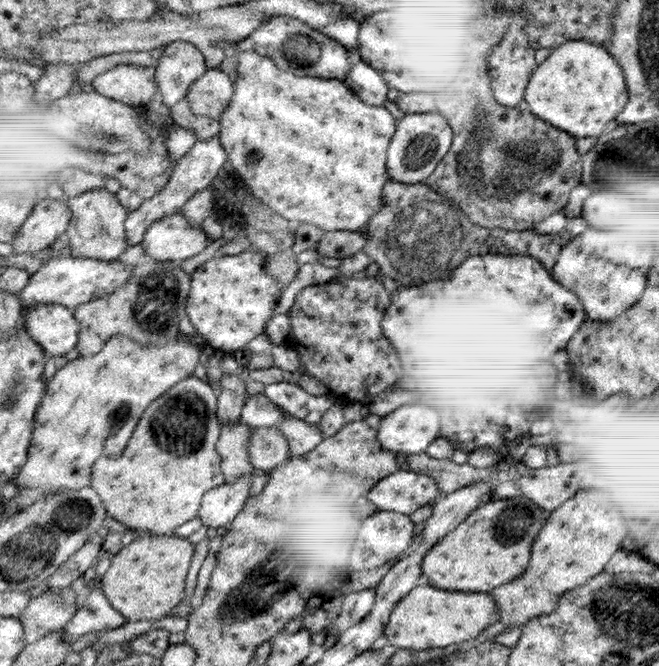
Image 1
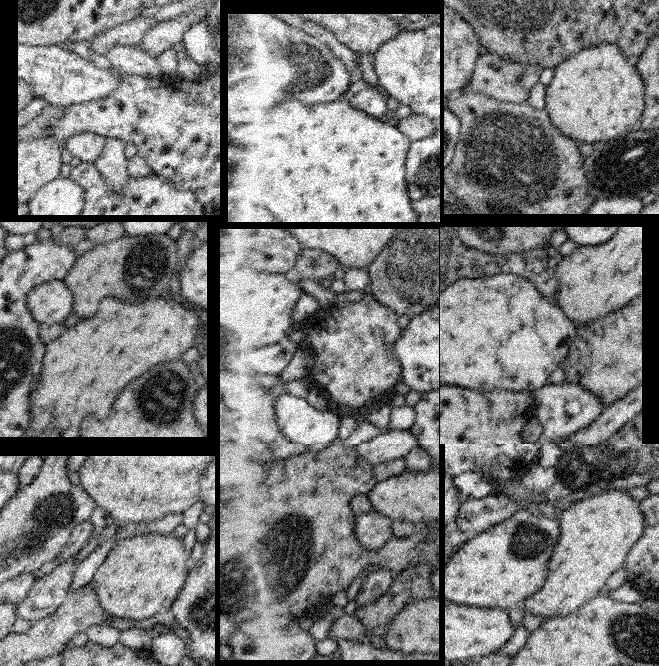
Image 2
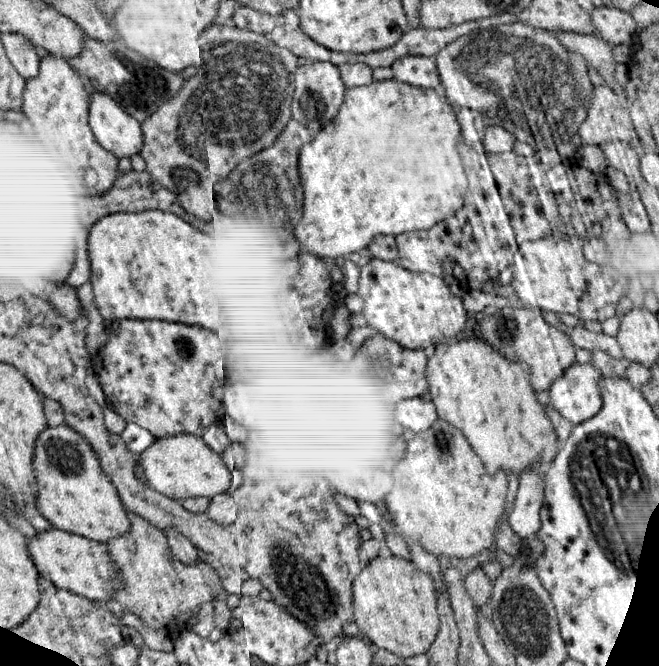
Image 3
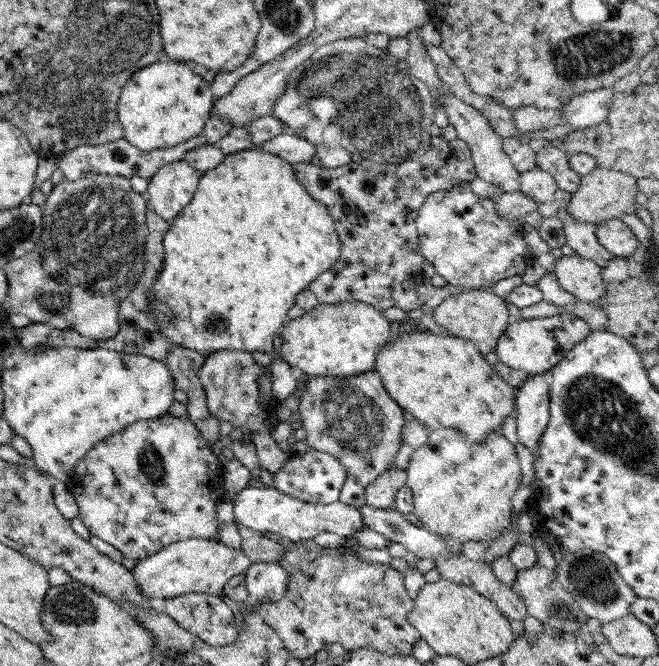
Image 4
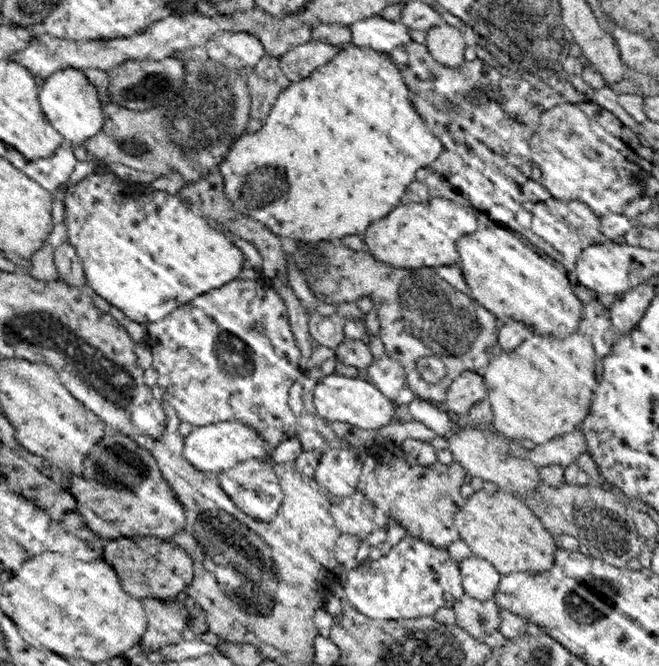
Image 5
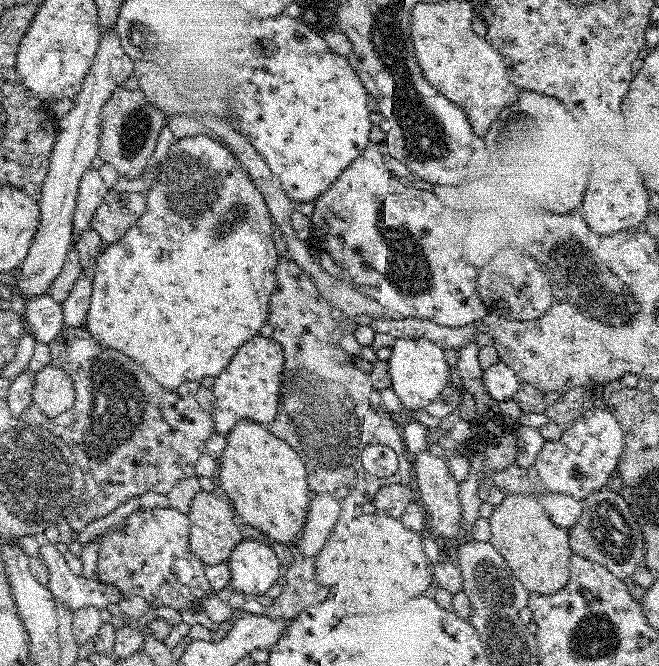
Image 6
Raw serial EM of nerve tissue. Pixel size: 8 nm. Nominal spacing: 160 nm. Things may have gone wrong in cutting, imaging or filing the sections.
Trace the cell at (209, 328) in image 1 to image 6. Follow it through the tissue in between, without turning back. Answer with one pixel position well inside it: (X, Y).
(250, 388)

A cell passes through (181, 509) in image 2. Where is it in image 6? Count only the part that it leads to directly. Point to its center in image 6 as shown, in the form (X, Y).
(377, 564)

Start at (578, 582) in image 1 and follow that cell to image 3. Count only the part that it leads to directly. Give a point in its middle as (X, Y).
(7, 412)

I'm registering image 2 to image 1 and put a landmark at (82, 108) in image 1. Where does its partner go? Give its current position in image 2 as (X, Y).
(107, 84)

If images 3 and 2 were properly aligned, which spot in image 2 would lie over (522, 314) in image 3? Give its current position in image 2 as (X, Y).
(136, 239)

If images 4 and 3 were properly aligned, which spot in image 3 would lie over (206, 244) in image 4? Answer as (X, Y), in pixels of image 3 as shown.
(330, 153)

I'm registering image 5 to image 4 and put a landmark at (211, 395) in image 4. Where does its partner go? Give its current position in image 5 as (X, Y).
(297, 272)

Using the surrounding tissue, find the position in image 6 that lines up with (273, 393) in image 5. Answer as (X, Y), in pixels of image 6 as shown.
(419, 299)

